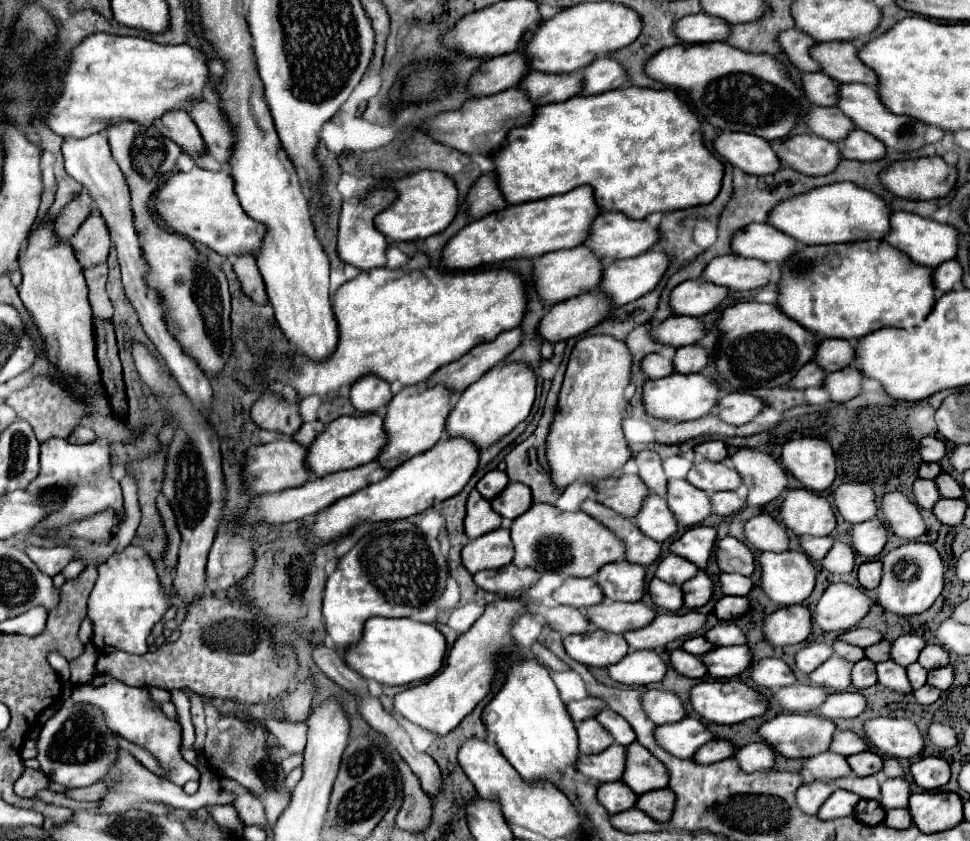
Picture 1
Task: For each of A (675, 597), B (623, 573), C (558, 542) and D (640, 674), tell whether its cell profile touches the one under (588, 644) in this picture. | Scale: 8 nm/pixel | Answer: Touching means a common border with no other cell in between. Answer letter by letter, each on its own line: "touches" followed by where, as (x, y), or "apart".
A: apart
B: apart
C: apart
D: touches (617, 661)

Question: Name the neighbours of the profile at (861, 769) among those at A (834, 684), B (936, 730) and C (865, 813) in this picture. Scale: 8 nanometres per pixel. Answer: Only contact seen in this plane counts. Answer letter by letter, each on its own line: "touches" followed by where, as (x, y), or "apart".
A: apart
B: apart
C: apart

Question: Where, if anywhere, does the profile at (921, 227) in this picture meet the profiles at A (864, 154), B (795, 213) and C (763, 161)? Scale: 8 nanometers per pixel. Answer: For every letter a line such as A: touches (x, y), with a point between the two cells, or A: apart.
A: apart
B: touches (889, 225)
C: apart

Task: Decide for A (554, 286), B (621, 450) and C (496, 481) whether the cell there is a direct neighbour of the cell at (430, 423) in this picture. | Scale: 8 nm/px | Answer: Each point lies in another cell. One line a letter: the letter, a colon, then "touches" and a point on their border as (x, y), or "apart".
A: apart
B: apart
C: apart

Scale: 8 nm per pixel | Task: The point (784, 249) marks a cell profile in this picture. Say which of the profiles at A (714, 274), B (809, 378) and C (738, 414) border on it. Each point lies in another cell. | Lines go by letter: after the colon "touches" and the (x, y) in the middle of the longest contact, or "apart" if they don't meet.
A: touches (750, 257)
B: apart
C: apart

